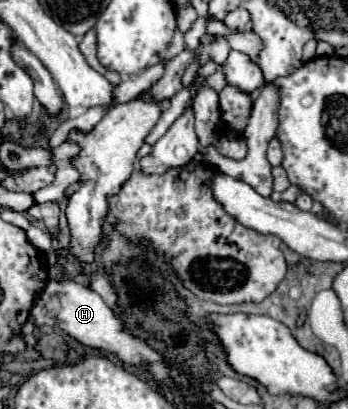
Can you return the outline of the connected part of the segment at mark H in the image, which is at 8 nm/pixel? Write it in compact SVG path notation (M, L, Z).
M49 278L47 284L43 286L43 290L37 294L35 298L35 304L31 308L31 316L29 316L29 322L33 322L35 326L57 326L61 328L63 332L67 332L69 336L73 336L75 340L79 340L81 344L85 346L91 346L91 348L103 348L105 352L113 352L117 354L123 362L127 364L139 364L139 362L149 362L149 370L151 374L155 376L155 380L161 380L161 382L167 382L169 378L175 378L175 370L169 370L159 354L149 348L145 342L141 342L139 338L123 332L121 328L121 320L113 314L113 310L101 300L99 294L95 294L93 290L89 290L87 286L81 286L77 284L75 280L55 280L55 278Z

